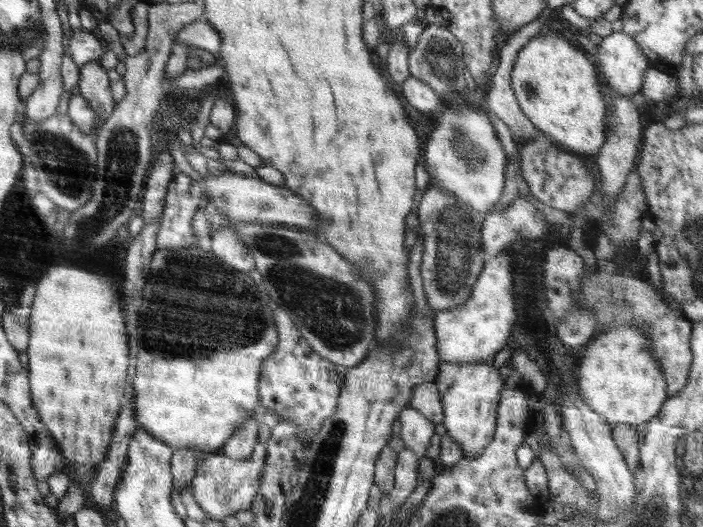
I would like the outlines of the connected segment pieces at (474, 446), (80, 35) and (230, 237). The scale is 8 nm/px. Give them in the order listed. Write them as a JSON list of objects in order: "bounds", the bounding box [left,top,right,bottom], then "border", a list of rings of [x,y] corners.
[{"bounds":[435,358,505,462],"border":[[[493,358],[477,364],[445,362],[439,365],[435,383],[442,395],[442,405],[444,405],[442,423],[446,428],[446,433],[462,445],[460,462],[480,455],[482,449],[486,448],[495,435],[500,390],[505,386],[505,378],[500,377],[498,368],[494,368]]]},{"bounds":[65,29,110,68],"border":[[[86,29],[73,30],[68,46],[65,48],[78,68],[82,68],[82,65],[90,61],[102,59],[108,50],[110,50],[110,42],[106,38],[98,39],[93,31]]]},{"bounds":[210,226,255,272],"border":[[[231,226],[216,230],[210,238],[212,239],[211,252],[217,258],[228,262],[232,268],[240,272],[250,272],[255,269],[253,257],[247,252],[246,246],[237,240]]]}]

